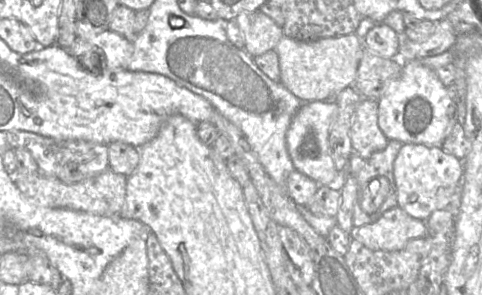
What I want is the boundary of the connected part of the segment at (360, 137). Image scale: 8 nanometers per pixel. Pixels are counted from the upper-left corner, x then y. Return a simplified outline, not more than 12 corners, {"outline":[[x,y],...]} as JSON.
{"outline":[[363,98],[350,129],[352,152],[364,159],[386,148],[378,103]]}

